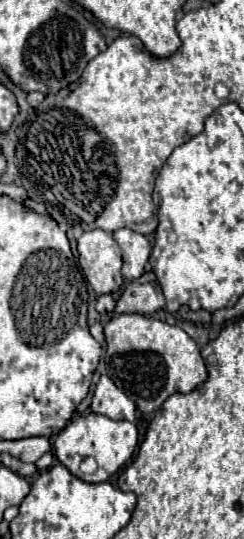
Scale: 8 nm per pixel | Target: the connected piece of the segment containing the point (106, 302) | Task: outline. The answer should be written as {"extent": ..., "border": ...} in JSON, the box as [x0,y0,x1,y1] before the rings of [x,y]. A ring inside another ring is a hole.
{"extent":[96,295,116,315],"border":[[[100,295],[98,301],[96,301],[96,309],[98,309],[98,313],[102,313],[102,315],[112,313],[114,307],[116,307],[116,301],[114,301],[112,295]]]}

